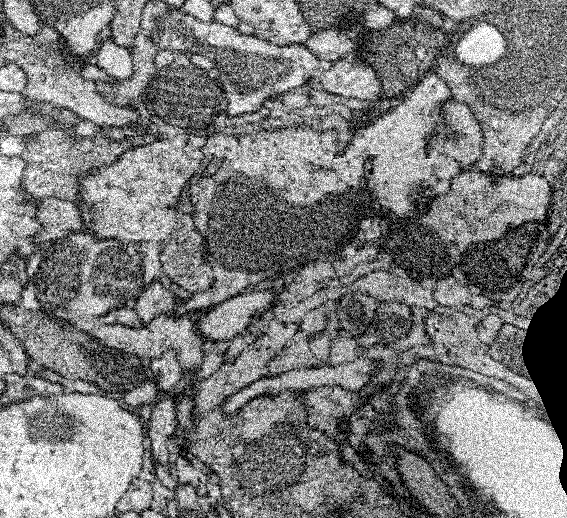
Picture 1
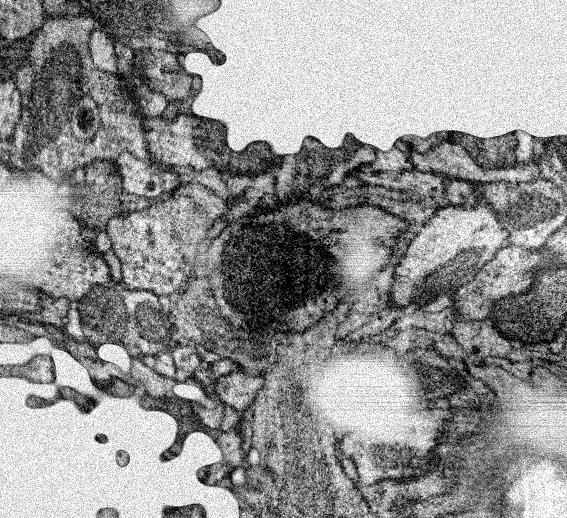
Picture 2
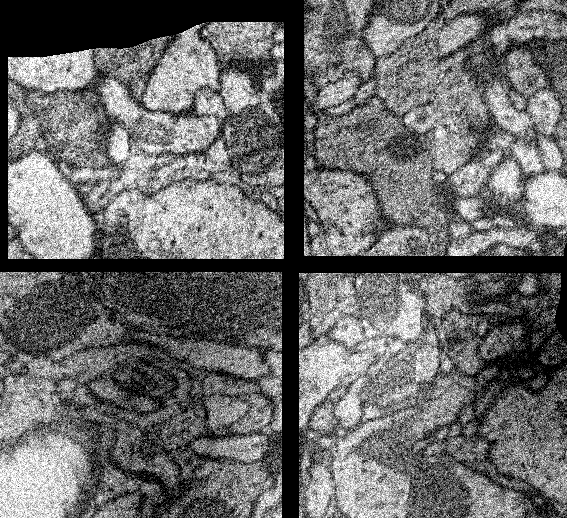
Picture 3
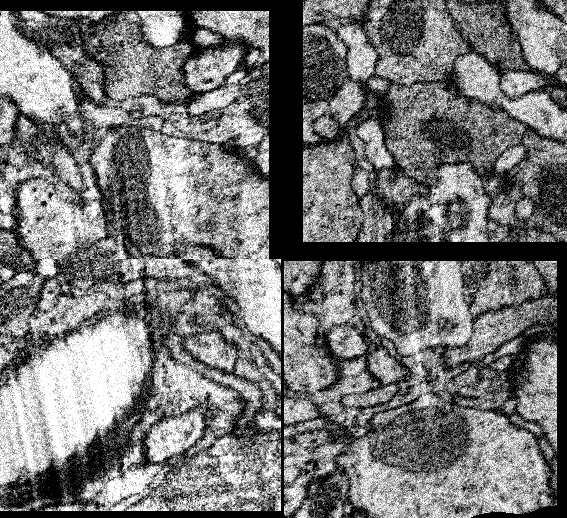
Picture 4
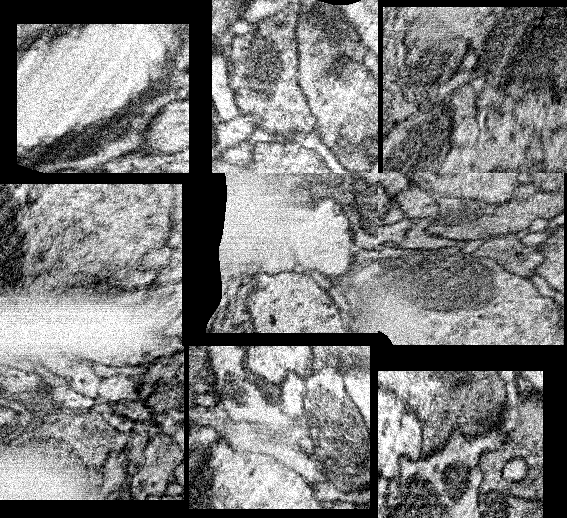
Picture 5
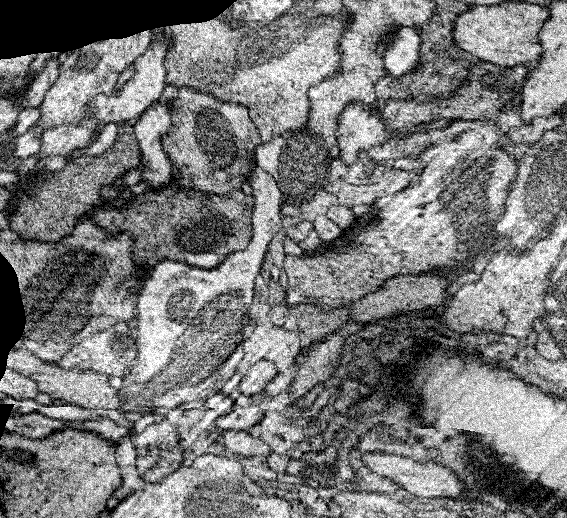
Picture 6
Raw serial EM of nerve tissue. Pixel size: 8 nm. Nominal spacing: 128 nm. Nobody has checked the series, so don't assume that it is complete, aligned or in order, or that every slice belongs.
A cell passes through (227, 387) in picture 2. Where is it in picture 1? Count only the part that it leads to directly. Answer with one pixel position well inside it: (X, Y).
(230, 320)

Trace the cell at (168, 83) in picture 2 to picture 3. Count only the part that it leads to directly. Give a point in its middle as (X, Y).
(338, 93)

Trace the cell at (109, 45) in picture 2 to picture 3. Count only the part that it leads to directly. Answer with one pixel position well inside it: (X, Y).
(456, 32)

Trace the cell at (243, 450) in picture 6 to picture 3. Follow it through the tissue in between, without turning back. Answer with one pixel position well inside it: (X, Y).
(347, 410)

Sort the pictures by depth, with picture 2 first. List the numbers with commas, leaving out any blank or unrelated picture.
2, 1, 3, 5, 4, 6

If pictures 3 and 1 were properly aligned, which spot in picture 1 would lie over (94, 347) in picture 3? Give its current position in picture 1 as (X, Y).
(384, 279)

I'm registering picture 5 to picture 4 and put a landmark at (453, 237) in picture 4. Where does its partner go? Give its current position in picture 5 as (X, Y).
(444, 486)

